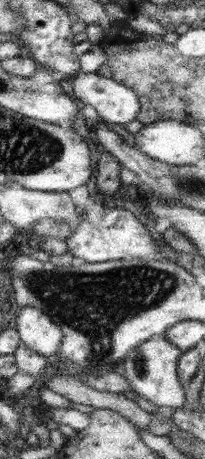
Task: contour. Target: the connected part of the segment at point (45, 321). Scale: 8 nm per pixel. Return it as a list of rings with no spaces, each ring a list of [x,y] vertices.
[[[33,305],[19,307],[16,328],[23,342],[50,359],[55,357],[63,345],[64,330],[58,321],[48,311],[37,309]]]

